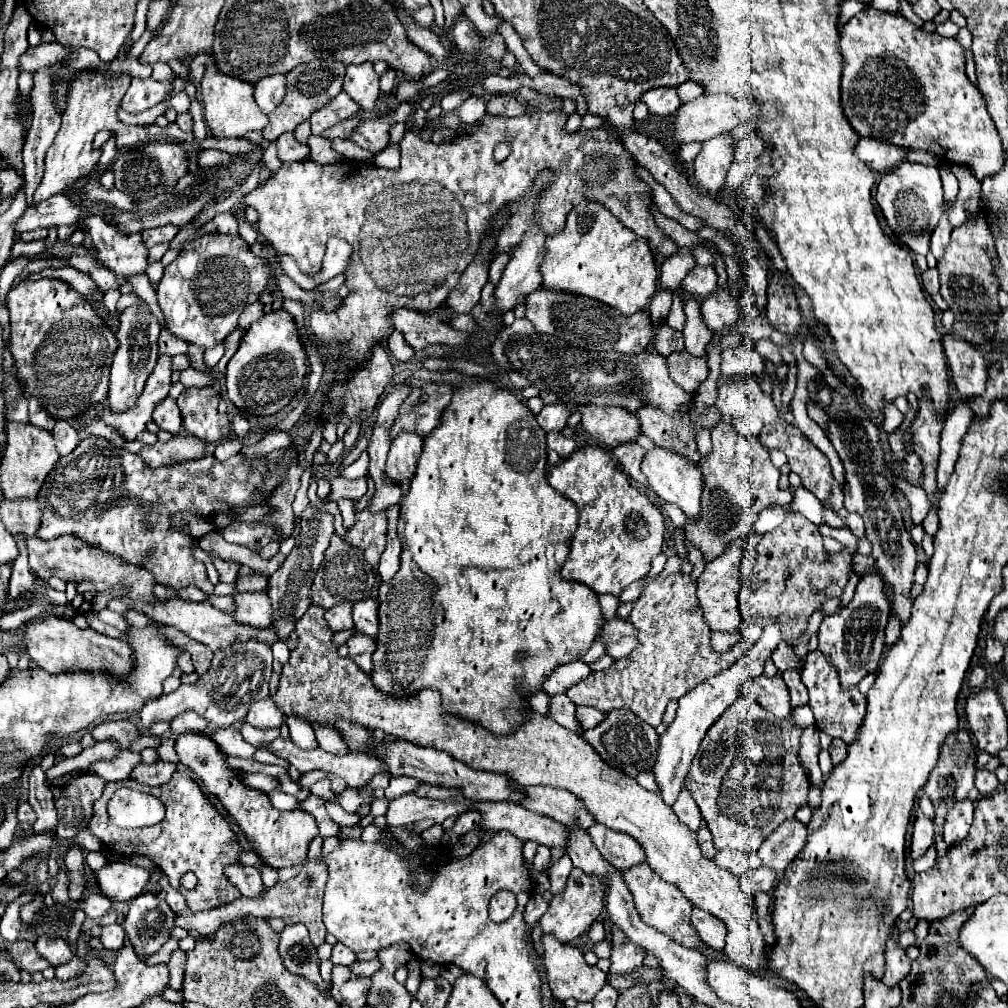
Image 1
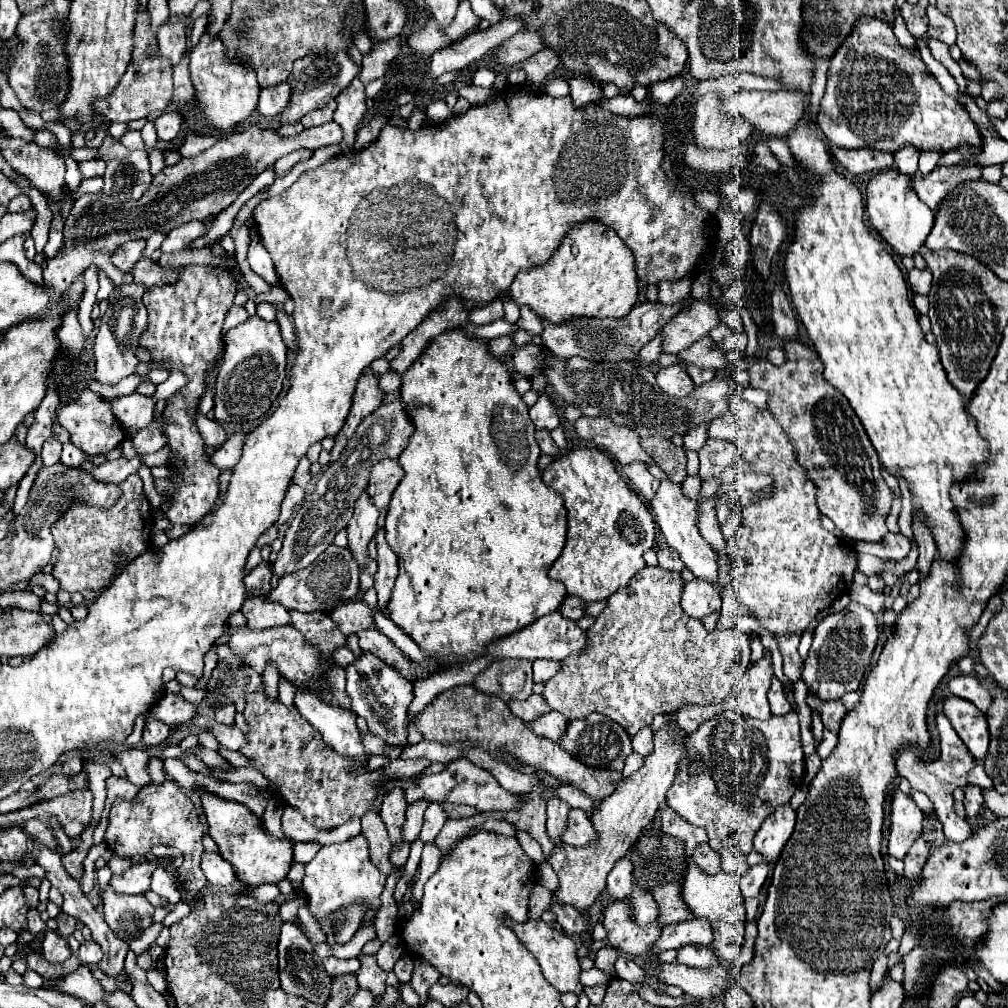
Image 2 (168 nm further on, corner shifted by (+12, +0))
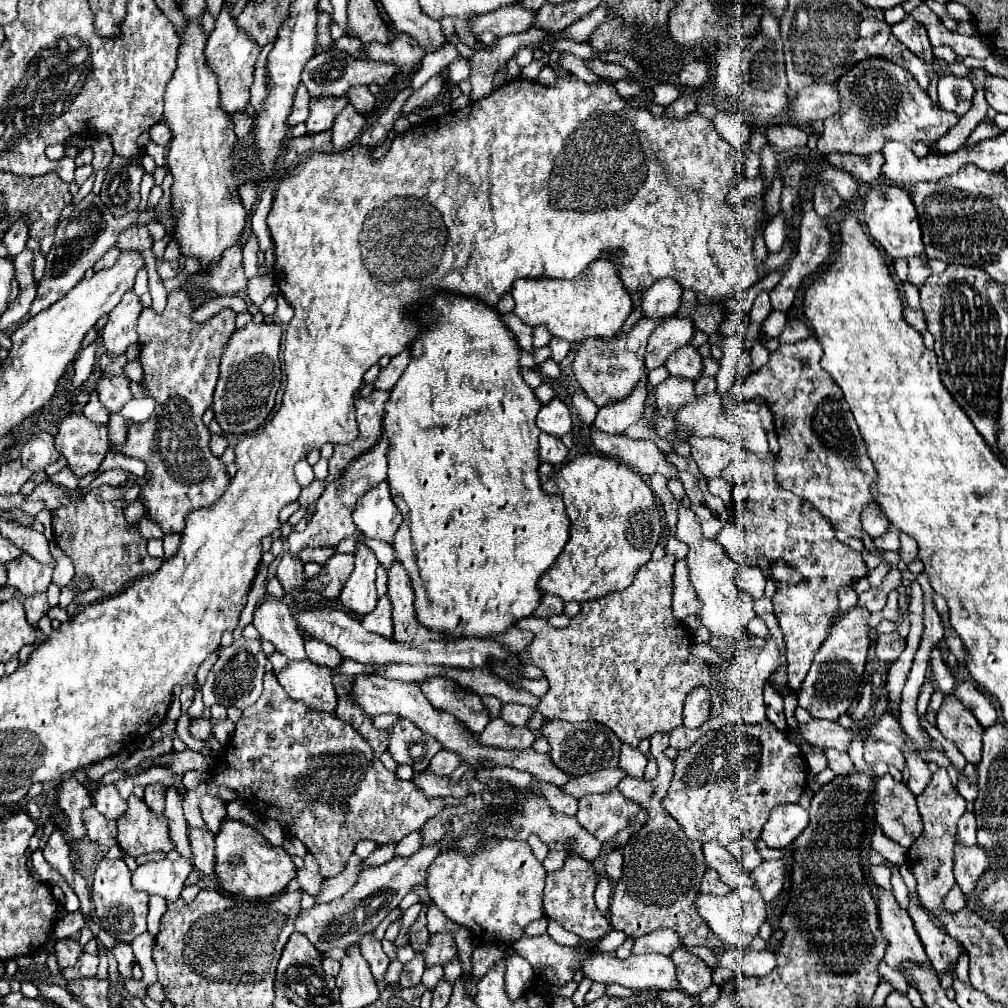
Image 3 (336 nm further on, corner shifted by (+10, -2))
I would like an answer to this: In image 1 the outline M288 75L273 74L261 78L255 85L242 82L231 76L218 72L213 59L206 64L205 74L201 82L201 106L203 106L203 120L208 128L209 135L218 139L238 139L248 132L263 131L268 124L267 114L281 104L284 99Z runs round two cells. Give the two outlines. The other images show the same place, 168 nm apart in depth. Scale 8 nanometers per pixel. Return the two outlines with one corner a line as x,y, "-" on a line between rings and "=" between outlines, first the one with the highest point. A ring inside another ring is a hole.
213,59
206,64
200,91
202,95
201,106
203,106
204,113
203,120
205,120
209,135
216,139
242,138
248,132
263,131
263,128
268,124
267,114
264,114
254,101
254,85
218,72
=
273,74
261,78
254,85
254,101
262,109
264,114
273,112
274,108
284,99
288,75

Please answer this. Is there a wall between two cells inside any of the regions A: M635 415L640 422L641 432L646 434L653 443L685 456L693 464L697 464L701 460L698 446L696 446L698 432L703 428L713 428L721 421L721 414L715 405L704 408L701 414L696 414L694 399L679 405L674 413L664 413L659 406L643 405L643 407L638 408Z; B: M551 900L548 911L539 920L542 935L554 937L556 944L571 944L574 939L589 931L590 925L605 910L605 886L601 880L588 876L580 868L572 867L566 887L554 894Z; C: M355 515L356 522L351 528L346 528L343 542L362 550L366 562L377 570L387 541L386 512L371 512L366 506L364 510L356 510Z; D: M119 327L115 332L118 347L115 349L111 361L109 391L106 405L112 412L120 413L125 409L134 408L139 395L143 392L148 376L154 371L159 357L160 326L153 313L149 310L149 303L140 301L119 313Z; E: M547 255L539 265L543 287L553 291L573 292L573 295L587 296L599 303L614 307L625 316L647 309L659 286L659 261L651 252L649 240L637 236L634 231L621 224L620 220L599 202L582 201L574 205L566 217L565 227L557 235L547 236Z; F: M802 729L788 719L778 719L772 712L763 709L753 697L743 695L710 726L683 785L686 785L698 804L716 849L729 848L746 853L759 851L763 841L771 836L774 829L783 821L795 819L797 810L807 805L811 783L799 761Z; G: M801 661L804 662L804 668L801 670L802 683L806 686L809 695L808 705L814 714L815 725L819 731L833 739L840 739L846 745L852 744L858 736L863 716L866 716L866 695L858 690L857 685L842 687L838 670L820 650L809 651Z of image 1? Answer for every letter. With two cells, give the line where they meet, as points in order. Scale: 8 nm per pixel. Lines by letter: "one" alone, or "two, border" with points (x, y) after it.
A: one
B: one
C: one
D: one
E: one
F: one
G: one

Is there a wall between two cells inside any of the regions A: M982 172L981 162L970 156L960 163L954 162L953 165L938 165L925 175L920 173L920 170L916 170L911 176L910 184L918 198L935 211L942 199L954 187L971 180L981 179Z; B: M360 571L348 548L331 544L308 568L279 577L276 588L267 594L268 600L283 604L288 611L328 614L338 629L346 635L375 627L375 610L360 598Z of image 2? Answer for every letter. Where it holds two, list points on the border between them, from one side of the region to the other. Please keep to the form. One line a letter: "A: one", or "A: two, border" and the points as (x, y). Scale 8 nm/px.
A: one
B: two, border (359, 598), (355, 597), (352, 600), (339, 604), (329, 615)

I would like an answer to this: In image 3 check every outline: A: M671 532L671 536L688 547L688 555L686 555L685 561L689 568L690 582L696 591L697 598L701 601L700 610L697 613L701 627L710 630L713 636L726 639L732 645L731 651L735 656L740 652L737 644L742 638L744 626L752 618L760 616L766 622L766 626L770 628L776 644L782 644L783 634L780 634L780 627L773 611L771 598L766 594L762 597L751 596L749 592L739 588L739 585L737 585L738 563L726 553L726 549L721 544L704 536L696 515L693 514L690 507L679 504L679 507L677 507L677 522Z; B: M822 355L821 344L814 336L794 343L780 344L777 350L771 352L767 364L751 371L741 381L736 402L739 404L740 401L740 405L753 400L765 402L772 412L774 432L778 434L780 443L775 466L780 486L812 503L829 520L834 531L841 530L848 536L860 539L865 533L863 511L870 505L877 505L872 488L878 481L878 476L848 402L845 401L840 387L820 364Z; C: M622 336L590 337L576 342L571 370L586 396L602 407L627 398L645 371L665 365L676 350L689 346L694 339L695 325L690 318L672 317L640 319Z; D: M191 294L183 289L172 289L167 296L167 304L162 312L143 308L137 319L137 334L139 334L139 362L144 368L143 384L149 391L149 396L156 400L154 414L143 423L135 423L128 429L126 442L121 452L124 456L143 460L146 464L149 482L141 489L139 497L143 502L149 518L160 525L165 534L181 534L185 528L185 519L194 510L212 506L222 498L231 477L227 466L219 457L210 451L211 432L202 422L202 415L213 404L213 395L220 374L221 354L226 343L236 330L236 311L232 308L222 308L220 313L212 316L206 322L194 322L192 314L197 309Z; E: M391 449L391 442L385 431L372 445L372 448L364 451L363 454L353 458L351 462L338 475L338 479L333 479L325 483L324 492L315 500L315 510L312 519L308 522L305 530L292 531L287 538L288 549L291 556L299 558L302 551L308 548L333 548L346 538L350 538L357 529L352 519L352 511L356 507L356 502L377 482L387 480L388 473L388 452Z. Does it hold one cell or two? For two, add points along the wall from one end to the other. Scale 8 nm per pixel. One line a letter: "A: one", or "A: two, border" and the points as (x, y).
A: one
B: one
C: two, border (667, 318), (647, 338), (644, 350), (644, 366), (647, 370)
D: one
E: one

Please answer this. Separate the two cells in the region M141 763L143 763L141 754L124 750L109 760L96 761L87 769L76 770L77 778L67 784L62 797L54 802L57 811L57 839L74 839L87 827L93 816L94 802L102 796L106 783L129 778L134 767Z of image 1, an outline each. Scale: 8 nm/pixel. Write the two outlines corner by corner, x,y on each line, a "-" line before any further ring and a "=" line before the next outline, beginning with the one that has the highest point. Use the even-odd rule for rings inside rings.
124,750
109,760
96,761
87,769
78,769
76,770
76,774
96,770
107,782
125,780
125,778
130,777
130,773
132,773
134,767
141,763
143,763
141,754
=
95,770
77,774
77,778
67,784
62,797
54,802
57,811
57,839
74,839
87,827
93,816
94,802
102,796
106,783
107,781

